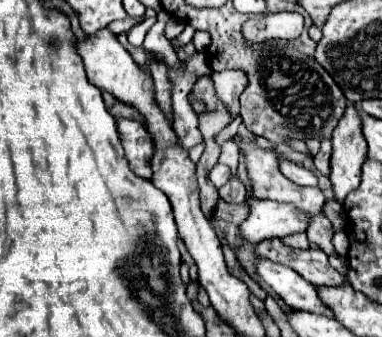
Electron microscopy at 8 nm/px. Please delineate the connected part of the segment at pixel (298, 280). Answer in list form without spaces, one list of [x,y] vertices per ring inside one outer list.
[[[256,259],[254,261],[256,273],[262,277],[262,281],[276,293],[280,299],[294,309],[324,313],[332,317],[332,311],[322,305],[318,299],[318,293],[312,283],[306,283],[298,273],[290,271],[290,267],[282,267],[280,263],[274,263],[270,259]]]

